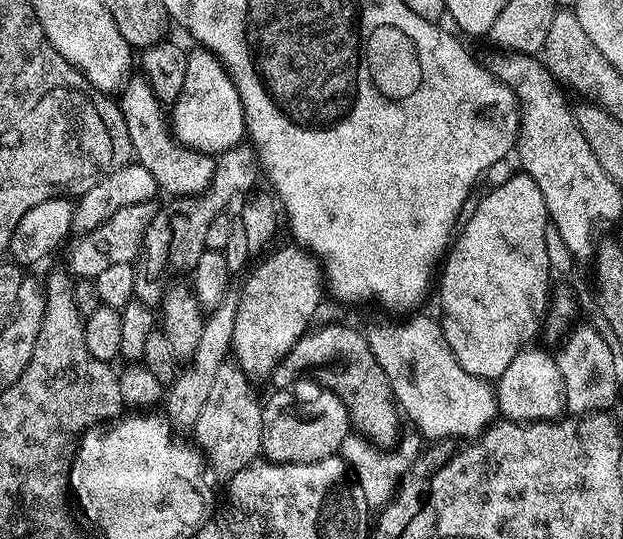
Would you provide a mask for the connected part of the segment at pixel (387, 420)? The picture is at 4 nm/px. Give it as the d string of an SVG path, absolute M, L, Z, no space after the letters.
M349 326L310 329L293 345L291 352L283 356L271 375L271 381L277 388L292 387L293 378L314 378L318 387L339 396L349 412L352 429L358 435L370 440L398 437L399 407L393 397L393 389L371 352L368 337L362 331L360 334Z

